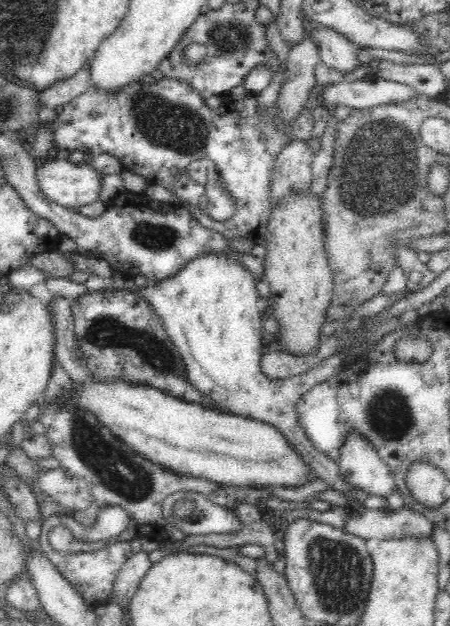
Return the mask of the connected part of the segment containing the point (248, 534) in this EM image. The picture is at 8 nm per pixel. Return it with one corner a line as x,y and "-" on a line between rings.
235,502
231,508
242,521
243,531
237,534
209,534
186,536
179,542
171,542
175,550
155,549
149,552
152,563
161,561
167,554
187,551
197,544
215,548
239,548
244,544
257,544
264,549
263,558
269,563
280,556
281,550
274,545
275,527
260,515
260,508
245,502

